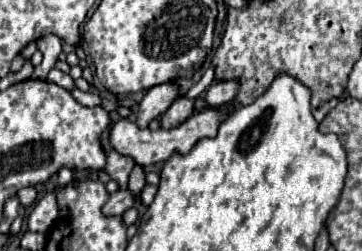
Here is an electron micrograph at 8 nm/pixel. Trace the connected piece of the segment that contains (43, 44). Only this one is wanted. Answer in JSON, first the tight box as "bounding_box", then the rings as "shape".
{"bounding_box":[32,34,62,79],"shape":[[[54,34],[44,36],[36,41],[38,50],[43,55],[43,60],[32,73],[34,79],[46,79],[48,71],[50,71],[54,63],[58,60],[58,56],[62,52],[62,41]]]}

